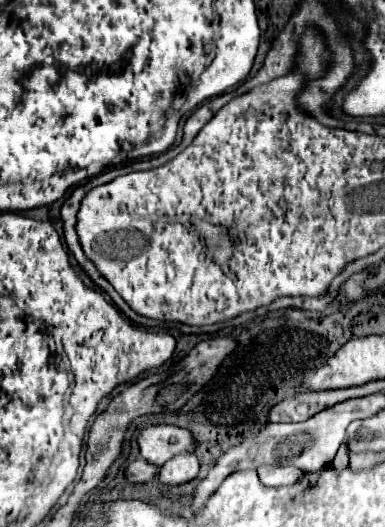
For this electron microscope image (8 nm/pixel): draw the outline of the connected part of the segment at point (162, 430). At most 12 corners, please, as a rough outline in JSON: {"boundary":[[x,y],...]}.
{"boundary":[[152,425],[140,433],[140,455],[162,467],[194,451],[196,439],[176,425]]}

